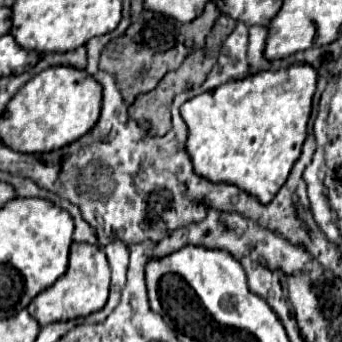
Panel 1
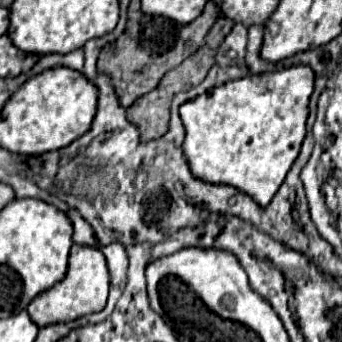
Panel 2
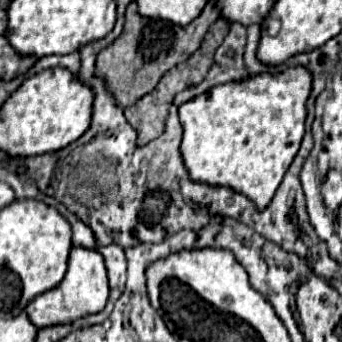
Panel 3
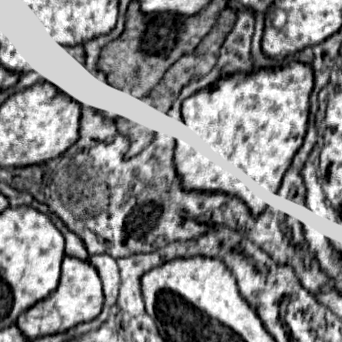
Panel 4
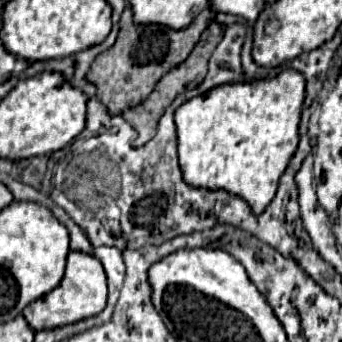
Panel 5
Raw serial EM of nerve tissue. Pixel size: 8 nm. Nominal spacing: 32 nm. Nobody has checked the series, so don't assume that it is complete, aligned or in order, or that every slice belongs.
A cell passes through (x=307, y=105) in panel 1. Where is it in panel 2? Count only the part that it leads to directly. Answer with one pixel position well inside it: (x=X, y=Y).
(x=246, y=134)

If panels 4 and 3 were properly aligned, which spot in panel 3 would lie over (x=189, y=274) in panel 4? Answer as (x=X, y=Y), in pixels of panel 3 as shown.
(x=197, y=264)

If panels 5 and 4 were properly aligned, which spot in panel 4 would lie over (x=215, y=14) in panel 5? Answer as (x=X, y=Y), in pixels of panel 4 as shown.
(x=226, y=0)

